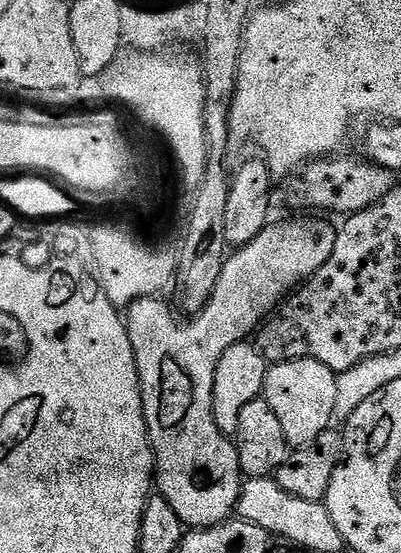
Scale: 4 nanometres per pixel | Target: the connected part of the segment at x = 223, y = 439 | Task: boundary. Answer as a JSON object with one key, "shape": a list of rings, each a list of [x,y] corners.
{"shape":[[[312,218],[316,219],[273,222],[265,227],[262,233],[258,233],[254,241],[233,250],[225,258],[222,277],[218,277],[218,285],[208,298],[208,303],[191,317],[184,317],[188,319],[179,319],[160,297],[137,300],[127,308],[128,336],[136,350],[144,416],[152,442],[152,452],[156,455],[154,483],[170,509],[178,513],[185,528],[217,527],[219,523],[226,523],[233,518],[237,510],[242,486],[240,458],[235,442],[229,436],[223,435],[214,421],[214,373],[218,369],[218,361],[222,361],[222,353],[226,353],[230,345],[245,342],[305,279],[309,279],[315,271],[322,269],[322,265],[326,265],[326,261],[330,261],[330,253],[334,253],[337,228],[331,227],[324,220],[327,218]]]}

